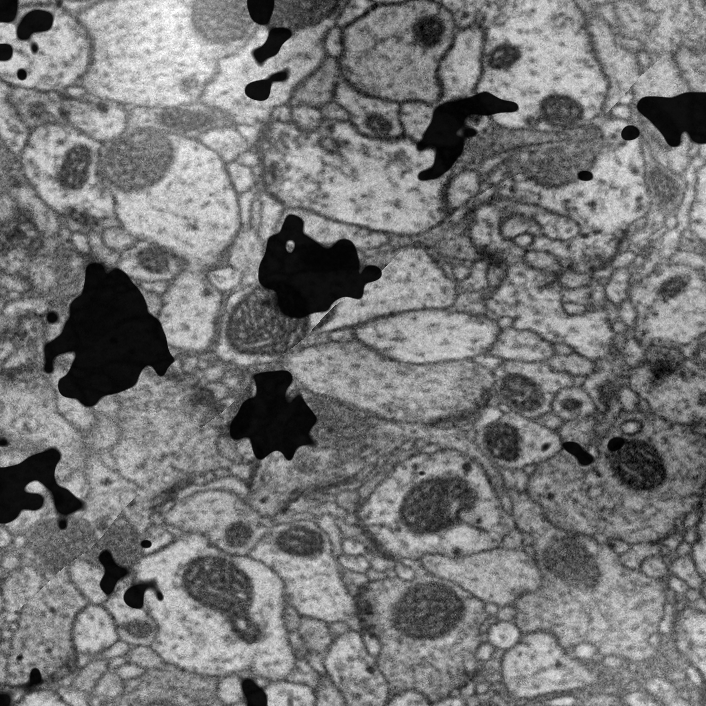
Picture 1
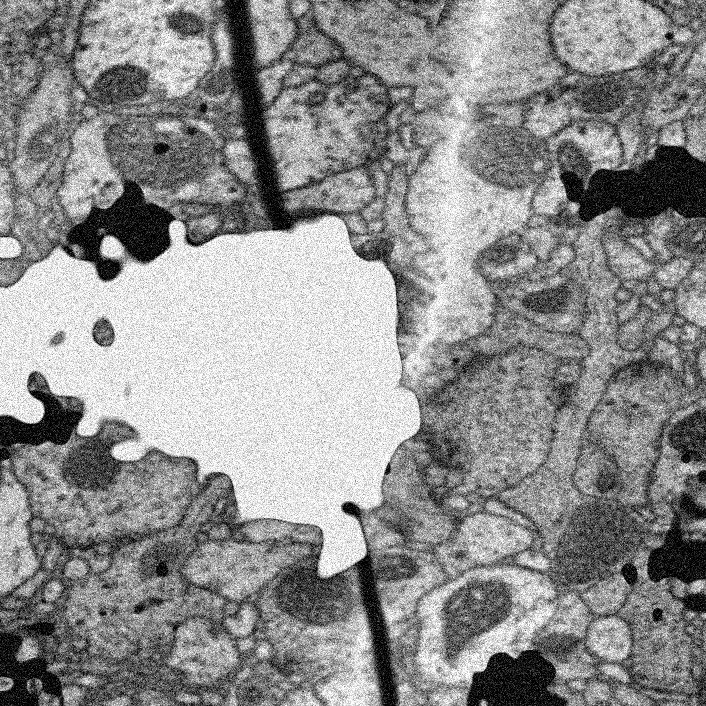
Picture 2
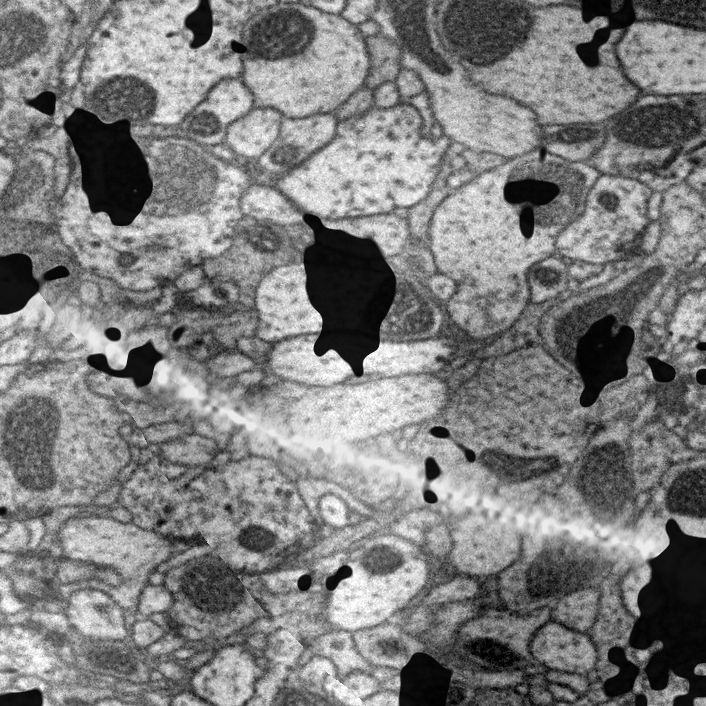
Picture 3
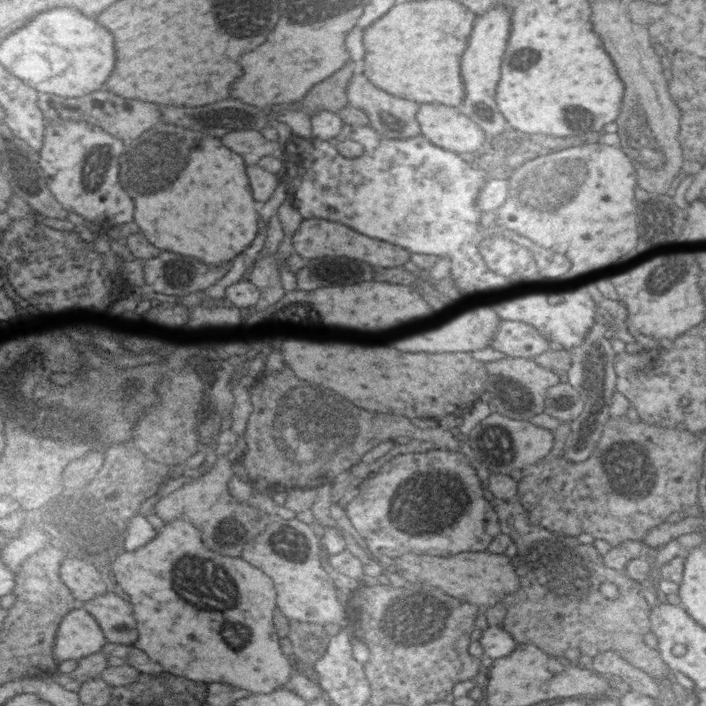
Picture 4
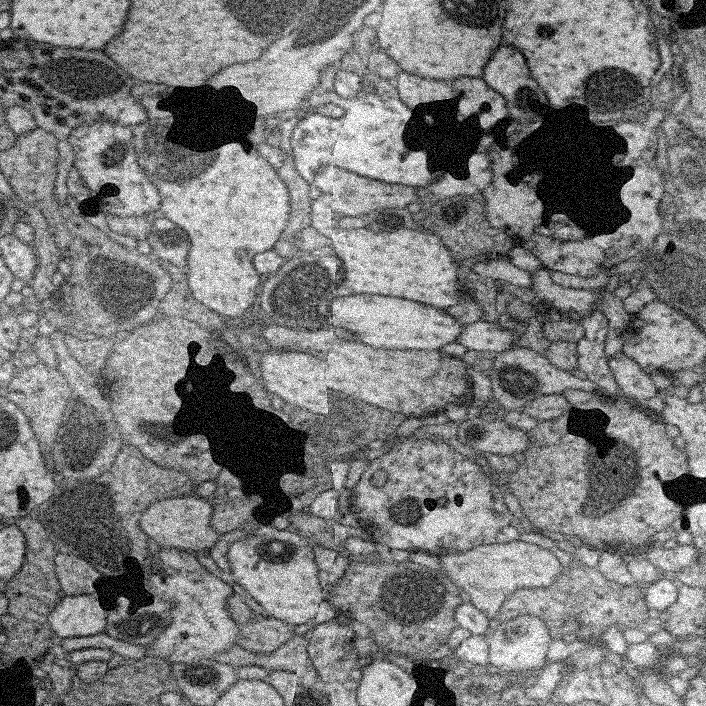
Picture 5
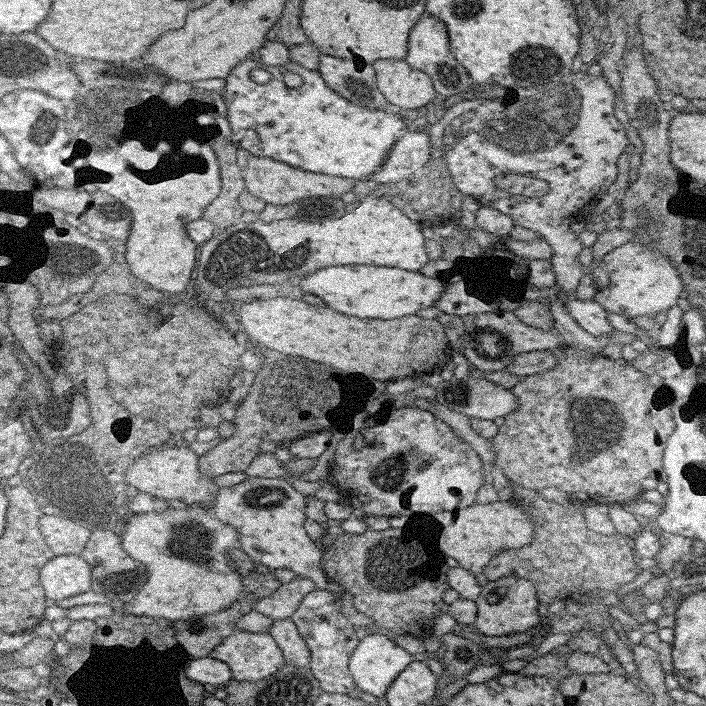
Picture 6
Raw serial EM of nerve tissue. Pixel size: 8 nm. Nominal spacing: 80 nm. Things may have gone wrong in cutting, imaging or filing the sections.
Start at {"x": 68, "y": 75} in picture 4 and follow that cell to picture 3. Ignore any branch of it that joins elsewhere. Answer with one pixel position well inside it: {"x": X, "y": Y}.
{"x": 663, "y": 58}

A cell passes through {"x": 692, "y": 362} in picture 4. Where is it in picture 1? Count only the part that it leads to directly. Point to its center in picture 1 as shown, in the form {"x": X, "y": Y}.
{"x": 675, "y": 393}

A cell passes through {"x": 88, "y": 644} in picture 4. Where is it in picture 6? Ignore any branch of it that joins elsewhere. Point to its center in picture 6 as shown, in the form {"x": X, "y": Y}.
{"x": 62, "y": 578}

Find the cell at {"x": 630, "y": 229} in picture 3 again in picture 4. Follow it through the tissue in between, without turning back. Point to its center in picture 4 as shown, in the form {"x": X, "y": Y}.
{"x": 81, "y": 166}

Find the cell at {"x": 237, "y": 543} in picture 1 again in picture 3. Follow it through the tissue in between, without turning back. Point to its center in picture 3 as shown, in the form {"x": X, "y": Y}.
{"x": 480, "y": 549}

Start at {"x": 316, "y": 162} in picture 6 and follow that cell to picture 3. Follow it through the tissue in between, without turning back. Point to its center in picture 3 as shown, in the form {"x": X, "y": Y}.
{"x": 379, "y": 160}

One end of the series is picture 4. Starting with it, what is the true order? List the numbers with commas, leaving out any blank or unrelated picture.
4, 1, 2, 6, 5, 3

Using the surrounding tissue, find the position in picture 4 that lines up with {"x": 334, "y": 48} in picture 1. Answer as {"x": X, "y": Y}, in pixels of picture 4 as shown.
{"x": 349, "y": 46}

